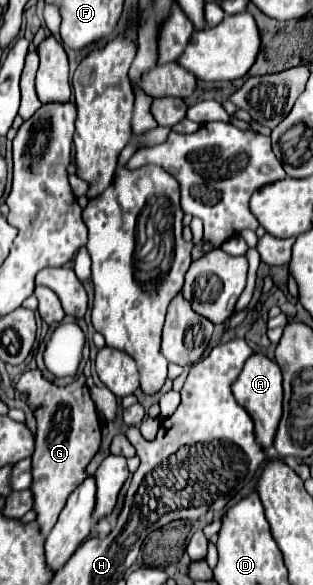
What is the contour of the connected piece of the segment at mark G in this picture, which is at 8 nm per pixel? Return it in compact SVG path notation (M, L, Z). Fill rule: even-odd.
M32 369L32 389L18 389L18 391L26 391L30 395L28 405L34 411L36 423L38 423L38 431L36 431L36 451L32 455L32 491L34 491L34 511L38 513L38 521L42 525L42 531L48 533L54 525L56 519L68 499L68 495L86 479L86 465L90 463L90 459L98 453L100 447L100 429L102 425L98 425L98 413L94 407L94 401L90 397L90 393L86 391L86 387L82 385L80 379L72 381L70 385L58 387L52 381L48 381L44 377L44 373L40 369Z

